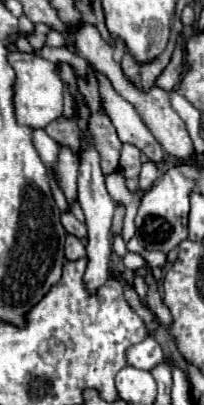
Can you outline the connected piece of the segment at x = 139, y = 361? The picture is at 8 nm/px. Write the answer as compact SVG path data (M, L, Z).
M147 336L143 342L137 342L137 346L131 346L127 350L127 364L141 370L151 370L161 360L163 360L163 350L151 336Z

